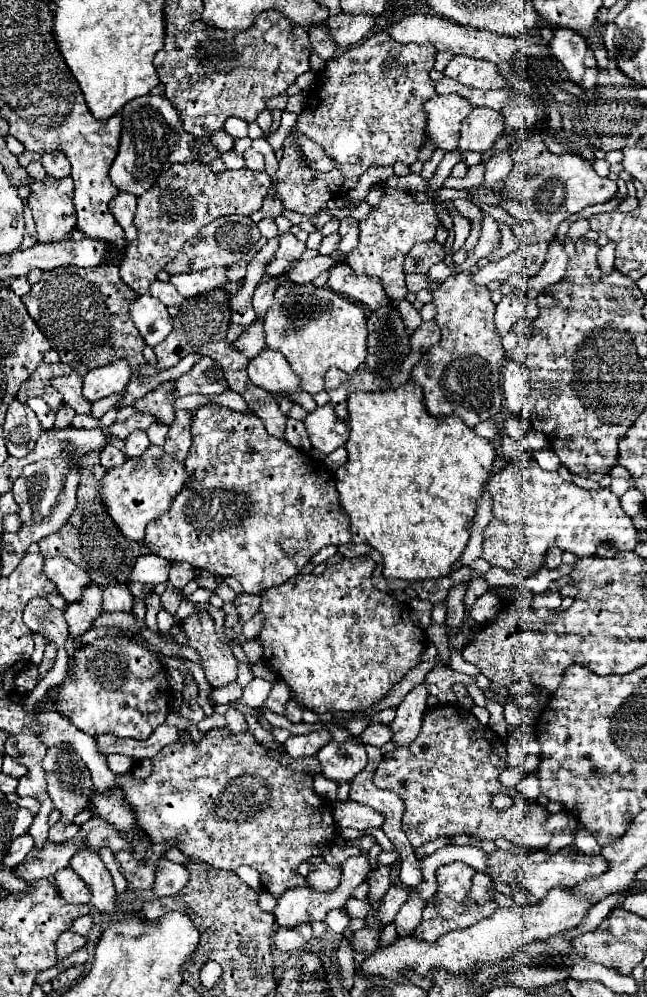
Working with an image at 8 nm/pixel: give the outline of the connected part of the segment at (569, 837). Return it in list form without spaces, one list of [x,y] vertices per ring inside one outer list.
[[[560,831],[560,833],[554,833],[554,839],[550,841],[550,845],[546,849],[548,851],[558,851],[558,849],[564,849],[572,843],[574,843],[574,833],[572,831]]]

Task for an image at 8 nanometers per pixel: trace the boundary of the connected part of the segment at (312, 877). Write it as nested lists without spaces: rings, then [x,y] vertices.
[[[322,863],[322,865],[312,865],[310,867],[310,875],[306,877],[306,881],[314,889],[330,891],[340,883],[340,877],[342,877],[342,869],[340,867]]]

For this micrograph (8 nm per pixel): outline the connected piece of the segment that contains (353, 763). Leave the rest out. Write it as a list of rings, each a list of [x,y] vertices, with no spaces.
[[[330,741],[318,751],[322,775],[334,781],[350,781],[366,767],[366,749],[362,743]]]

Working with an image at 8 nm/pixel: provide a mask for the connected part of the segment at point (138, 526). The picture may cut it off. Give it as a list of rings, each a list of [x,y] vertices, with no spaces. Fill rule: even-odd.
[[[150,445],[142,457],[130,457],[126,459],[124,465],[112,467],[110,471],[106,471],[102,479],[102,499],[106,503],[110,517],[118,525],[118,529],[128,539],[142,541],[144,527],[170,507],[174,495],[182,491],[188,477],[190,473],[186,471],[184,463],[170,459],[170,455],[166,455],[162,447]]]

